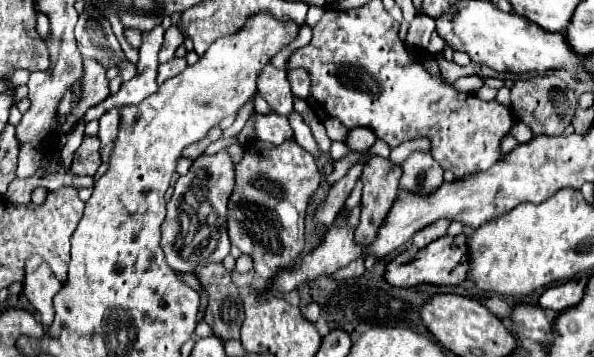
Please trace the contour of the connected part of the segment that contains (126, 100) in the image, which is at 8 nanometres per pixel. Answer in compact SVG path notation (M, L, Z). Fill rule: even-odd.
M156 27L142 35L142 47L140 47L140 61L138 61L138 75L126 83L122 83L120 91L116 95L109 95L99 104L91 107L85 113L85 123L99 120L101 115L118 105L137 105L146 97L150 97L154 91L158 91L156 85L156 73L158 73L158 51L164 41L164 29Z

